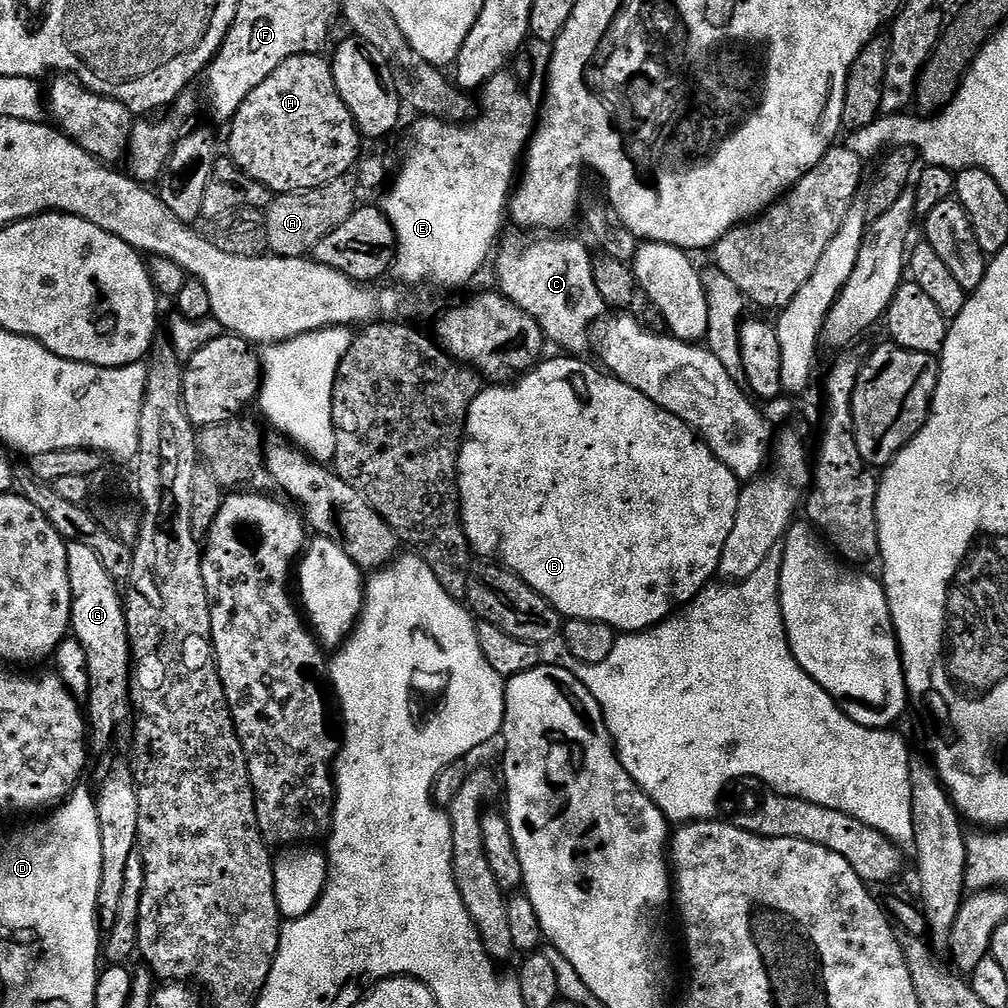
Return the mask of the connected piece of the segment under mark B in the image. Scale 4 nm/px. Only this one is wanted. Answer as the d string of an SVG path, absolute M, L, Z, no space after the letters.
M560 354L557 360L547 360L545 359L537 364L531 372L523 373L511 386L485 387L478 394L478 398L472 400L472 405L468 411L468 425L464 427L466 439L460 445L460 467L458 469L460 522L464 525L464 533L468 535L468 542L472 546L473 553L480 555L481 552L484 558L492 558L495 557L492 555L497 552L501 556L499 559L502 561L503 567L507 568L509 572L514 572L516 575L521 576L538 595L552 603L553 608L560 613L561 617L568 620L602 622L606 626L615 628L617 633L620 634L645 632L648 628L654 628L657 624L667 620L681 606L689 604L717 575L720 559L722 558L722 546L726 546L726 538L730 538L730 530L734 530L734 518L738 514L738 498L740 497L740 489L742 487L741 481L736 479L736 475L708 449L708 445L687 424L683 424L674 414L662 410L662 406L650 402L650 398L646 398L646 394L634 390L634 386L626 386L626 382L617 380L615 376L601 370L595 363L593 363L594 365L587 364L584 358L573 358L568 354Z

